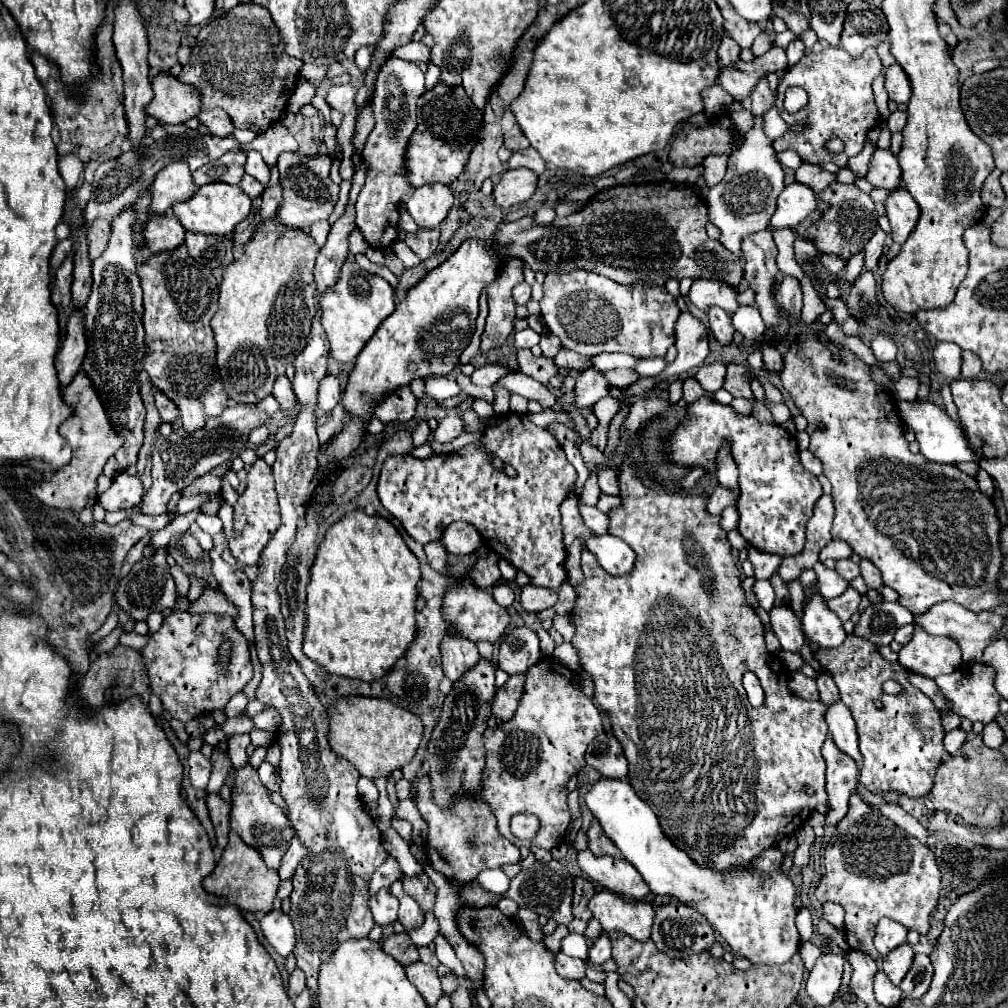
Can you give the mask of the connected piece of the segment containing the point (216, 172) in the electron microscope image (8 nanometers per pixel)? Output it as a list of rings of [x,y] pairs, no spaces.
[[[240,152],[236,154],[234,164],[222,164],[222,162],[210,162],[196,172],[192,172],[192,180],[196,186],[204,186],[210,182],[226,182],[226,184],[238,184],[244,174],[246,156]]]

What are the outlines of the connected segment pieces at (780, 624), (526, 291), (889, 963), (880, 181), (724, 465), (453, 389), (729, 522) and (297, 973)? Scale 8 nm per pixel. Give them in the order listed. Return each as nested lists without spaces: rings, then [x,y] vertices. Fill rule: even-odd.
[[[788,606],[772,608],[770,610],[770,624],[782,644],[782,650],[800,652],[800,648],[804,644],[804,634],[802,634],[800,622],[798,622],[796,614],[792,612],[792,608],[788,608]]]
[[[520,282],[518,286],[514,286],[512,296],[514,296],[516,304],[526,304],[530,300],[530,286],[526,282]]]
[[[908,944],[898,946],[896,950],[892,950],[892,954],[888,954],[884,958],[882,970],[884,970],[884,974],[890,978],[890,982],[894,986],[898,986],[902,982],[902,978],[906,976],[908,968],[912,964],[912,958],[914,958],[914,950]]]
[[[876,150],[870,160],[870,170],[866,174],[866,180],[874,184],[876,188],[896,190],[900,188],[900,164],[898,158],[890,150]]]
[[[720,446],[720,456],[718,456],[720,464],[718,464],[718,482],[722,482],[724,486],[738,486],[738,470],[736,470],[736,462],[732,462],[732,452],[728,450],[728,446]]]
[[[428,378],[426,380],[426,388],[424,388],[424,394],[432,400],[446,400],[446,398],[452,398],[456,394],[460,394],[460,386],[456,384],[454,378]]]
[[[728,508],[722,512],[722,526],[730,532],[736,528],[736,522],[738,522],[738,510],[736,508]]]
[[[296,968],[296,970],[292,972],[292,976],[290,976],[290,980],[288,980],[288,988],[290,988],[292,992],[298,992],[298,994],[306,988],[306,978],[304,978],[304,972],[302,972],[300,968]]]

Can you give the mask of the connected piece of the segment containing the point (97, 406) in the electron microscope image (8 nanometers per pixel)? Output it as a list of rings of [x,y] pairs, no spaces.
[[[84,372],[76,374],[76,378],[72,378],[72,382],[64,388],[64,398],[68,404],[72,402],[72,406],[76,408],[74,418],[66,420],[60,426],[60,434],[72,444],[72,460],[68,466],[54,472],[50,480],[40,482],[40,486],[32,486],[32,492],[46,506],[54,506],[60,510],[74,510],[76,514],[80,514],[80,510],[86,506],[88,496],[96,494],[96,478],[102,474],[106,460],[116,454],[116,450],[124,444],[124,440],[112,428],[108,410],[100,398],[100,394],[96,394],[96,386],[92,386],[92,382],[88,382],[88,376]]]

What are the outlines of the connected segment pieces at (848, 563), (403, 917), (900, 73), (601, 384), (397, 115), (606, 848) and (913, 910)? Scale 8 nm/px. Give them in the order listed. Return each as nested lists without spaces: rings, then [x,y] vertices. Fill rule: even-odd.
[[[838,560],[838,562],[836,562],[836,572],[838,572],[844,580],[848,580],[848,582],[852,582],[854,578],[860,576],[860,568],[858,568],[858,564],[852,562],[852,560]]]
[[[396,880],[396,882],[390,886],[390,892],[400,900],[398,922],[404,926],[404,930],[410,932],[412,928],[418,928],[418,926],[424,922],[424,912],[420,910],[418,902],[402,890],[402,882],[400,882],[400,880]]]
[[[900,64],[886,68],[886,90],[888,90],[890,100],[894,100],[896,104],[908,104],[908,98],[912,96],[910,92],[912,88]]]
[[[590,368],[576,382],[576,388],[574,388],[574,394],[576,394],[574,404],[578,408],[590,408],[600,398],[608,396],[608,388],[610,388],[610,384],[604,380],[604,376],[598,370]]]
[[[390,56],[382,64],[372,96],[376,126],[370,132],[362,152],[362,158],[370,168],[366,174],[366,184],[356,202],[358,230],[372,248],[386,248],[398,236],[398,202],[412,192],[412,186],[404,180],[402,156],[408,138],[416,128],[416,102],[424,92],[424,72],[414,62]]]
[[[594,822],[588,830],[588,842],[590,842],[590,850],[596,854],[596,856],[616,856],[616,858],[622,858],[620,850],[614,846],[614,842],[610,842],[610,838],[600,830],[600,826]],[[592,826],[596,826],[596,834],[592,834]]]
[[[854,792],[848,814],[838,822],[826,848],[826,874],[816,888],[820,902],[838,902],[846,910],[844,928],[850,948],[866,952],[874,960],[879,957],[873,938],[880,918],[892,918],[908,930],[926,936],[930,930],[930,914],[938,904],[940,870],[932,850],[910,834],[898,834],[900,830],[900,826]]]

